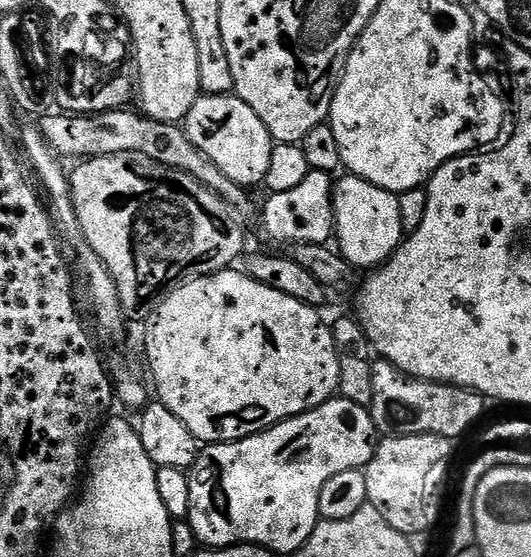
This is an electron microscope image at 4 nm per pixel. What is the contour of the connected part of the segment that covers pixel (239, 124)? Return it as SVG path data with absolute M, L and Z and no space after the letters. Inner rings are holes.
M235 93L204 94L197 98L182 127L190 143L210 156L214 164L237 185L251 188L263 183L266 172L270 170L274 143L266 124L258 120L254 108L236 97Z

